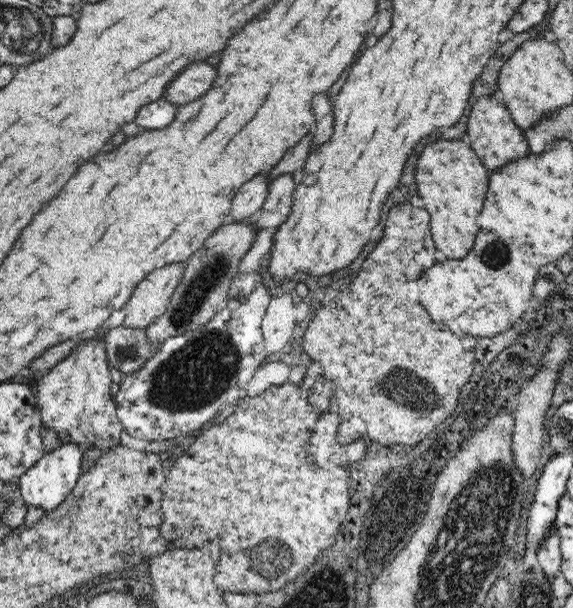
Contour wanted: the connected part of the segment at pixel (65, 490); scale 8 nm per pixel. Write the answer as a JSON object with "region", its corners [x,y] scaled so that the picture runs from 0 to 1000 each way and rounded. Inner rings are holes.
{"region":[[[115,730],[75,748],[51,775],[33,785],[35,817],[47,834],[73,834],[79,840],[99,837],[117,814],[127,808],[131,794],[141,785],[141,755],[145,742],[131,730]]]}

